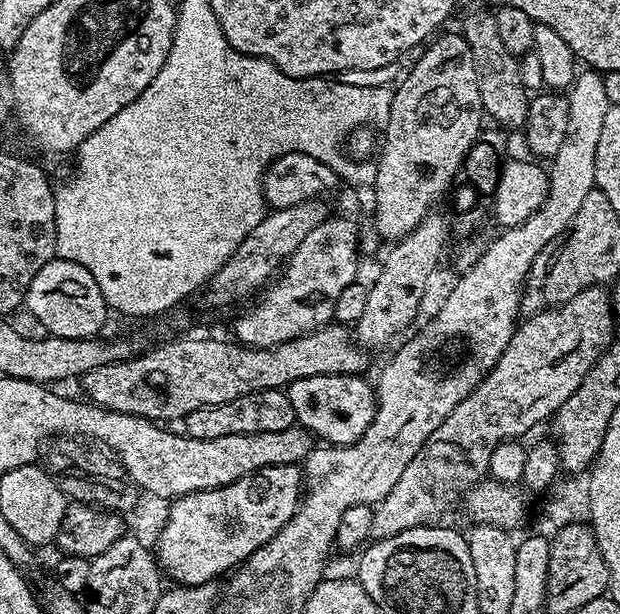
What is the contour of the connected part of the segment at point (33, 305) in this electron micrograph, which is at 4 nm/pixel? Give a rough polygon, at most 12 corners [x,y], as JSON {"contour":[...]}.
{"contour":[[80,263],[36,271],[27,309],[51,337],[94,339],[100,283]]}

